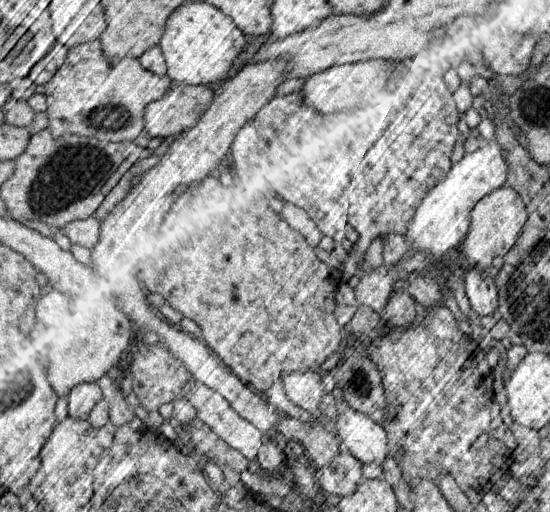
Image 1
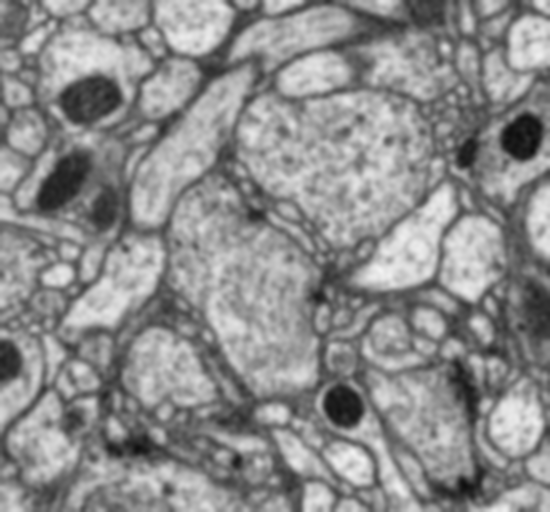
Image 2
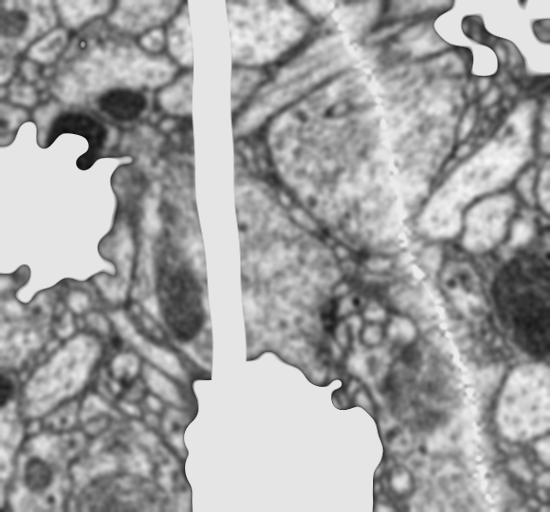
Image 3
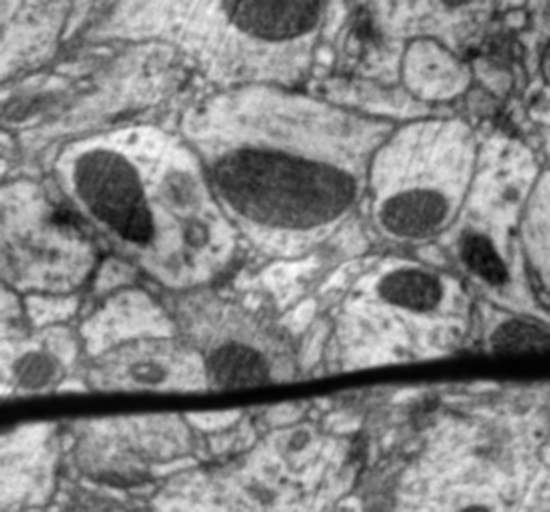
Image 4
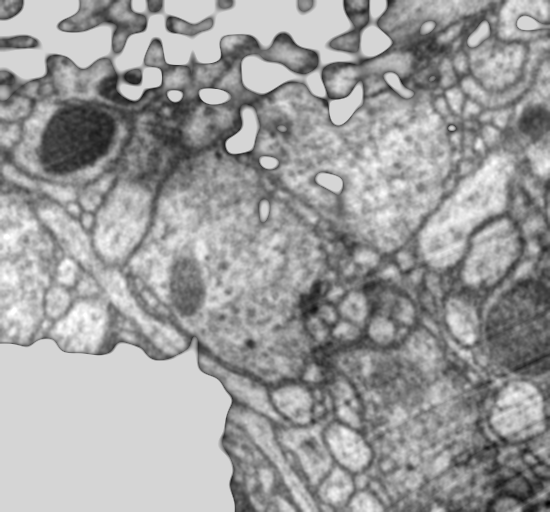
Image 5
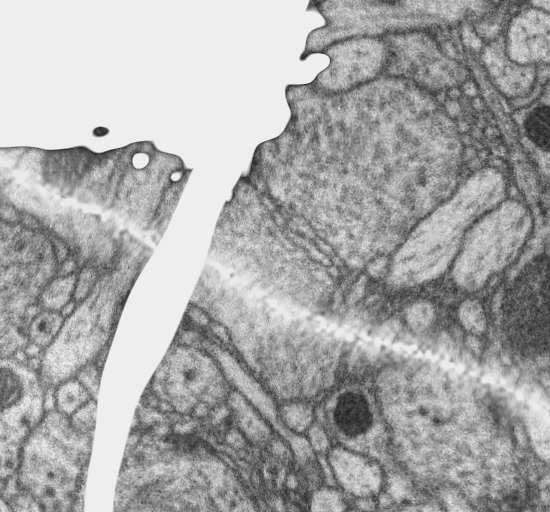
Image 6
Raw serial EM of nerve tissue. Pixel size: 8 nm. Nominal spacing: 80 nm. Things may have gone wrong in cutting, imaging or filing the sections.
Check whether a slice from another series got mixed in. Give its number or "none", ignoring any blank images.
4

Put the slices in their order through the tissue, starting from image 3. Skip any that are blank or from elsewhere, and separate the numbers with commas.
3, 5, 1, 6, 2

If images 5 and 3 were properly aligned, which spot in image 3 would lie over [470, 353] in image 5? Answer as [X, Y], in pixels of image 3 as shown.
[480, 329]

